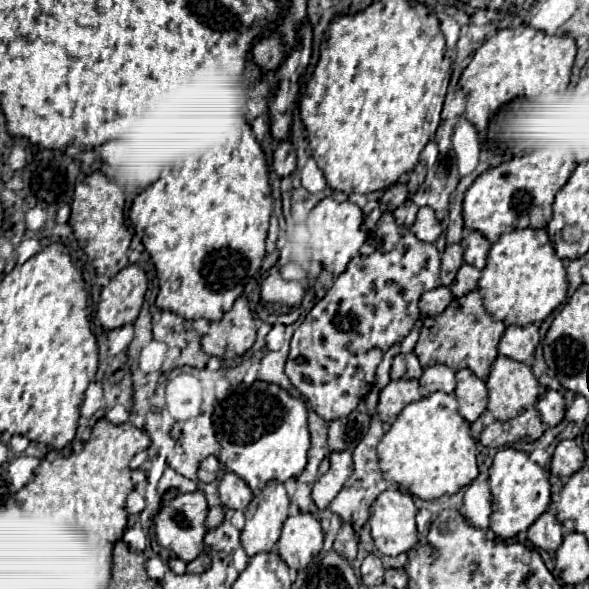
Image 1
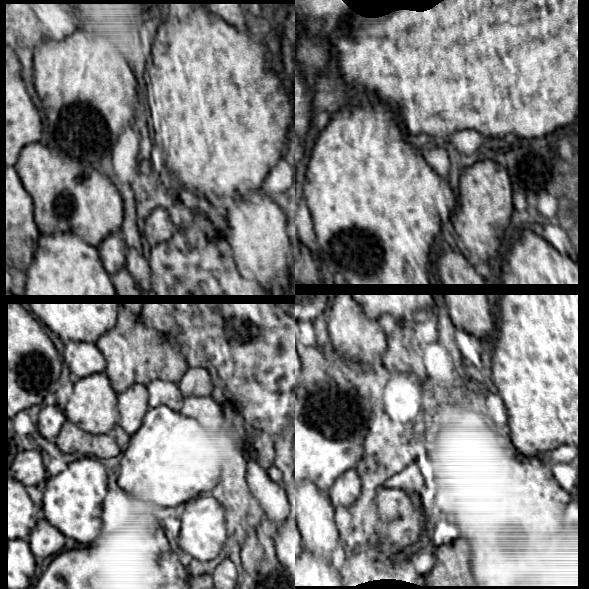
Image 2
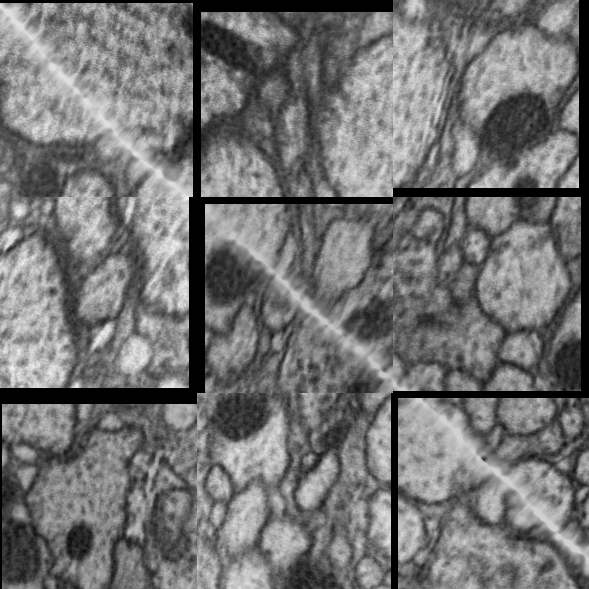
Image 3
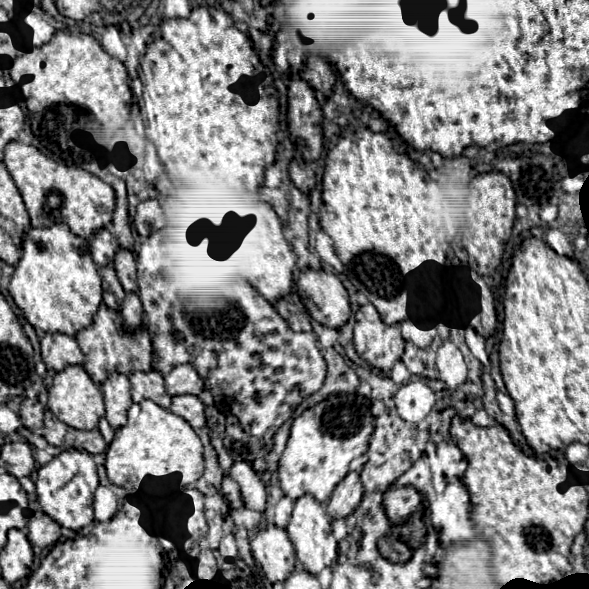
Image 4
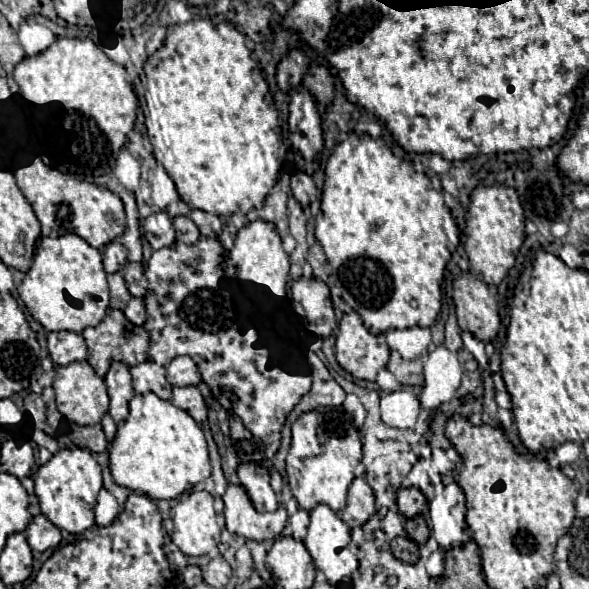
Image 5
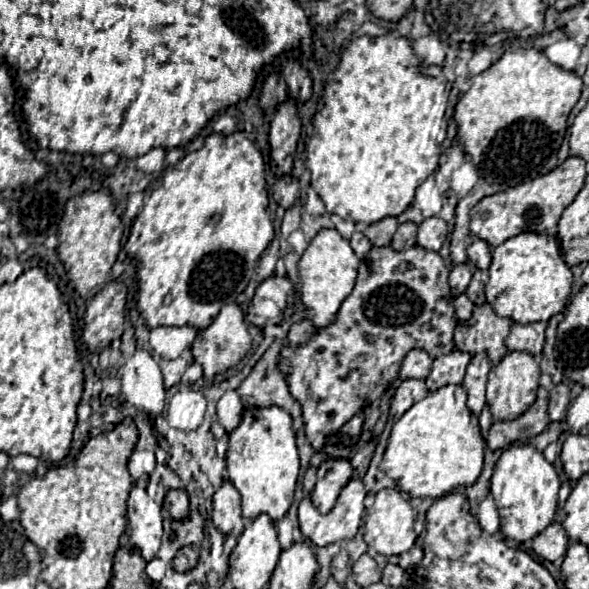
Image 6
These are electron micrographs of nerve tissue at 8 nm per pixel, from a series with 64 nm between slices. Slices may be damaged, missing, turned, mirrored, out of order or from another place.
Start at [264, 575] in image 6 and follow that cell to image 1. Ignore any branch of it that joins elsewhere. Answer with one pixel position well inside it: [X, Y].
[266, 511]

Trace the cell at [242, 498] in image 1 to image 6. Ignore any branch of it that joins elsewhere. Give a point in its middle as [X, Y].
[226, 502]

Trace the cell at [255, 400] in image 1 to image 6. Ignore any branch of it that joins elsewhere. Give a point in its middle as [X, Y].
[261, 460]

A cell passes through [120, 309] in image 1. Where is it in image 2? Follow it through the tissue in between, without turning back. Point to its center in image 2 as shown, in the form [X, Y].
[467, 302]

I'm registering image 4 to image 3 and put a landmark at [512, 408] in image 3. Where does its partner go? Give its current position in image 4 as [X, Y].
[89, 402]

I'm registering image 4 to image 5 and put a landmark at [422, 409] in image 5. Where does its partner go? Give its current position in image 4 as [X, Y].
[432, 405]

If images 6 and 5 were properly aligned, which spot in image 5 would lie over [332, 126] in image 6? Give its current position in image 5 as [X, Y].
[255, 122]

